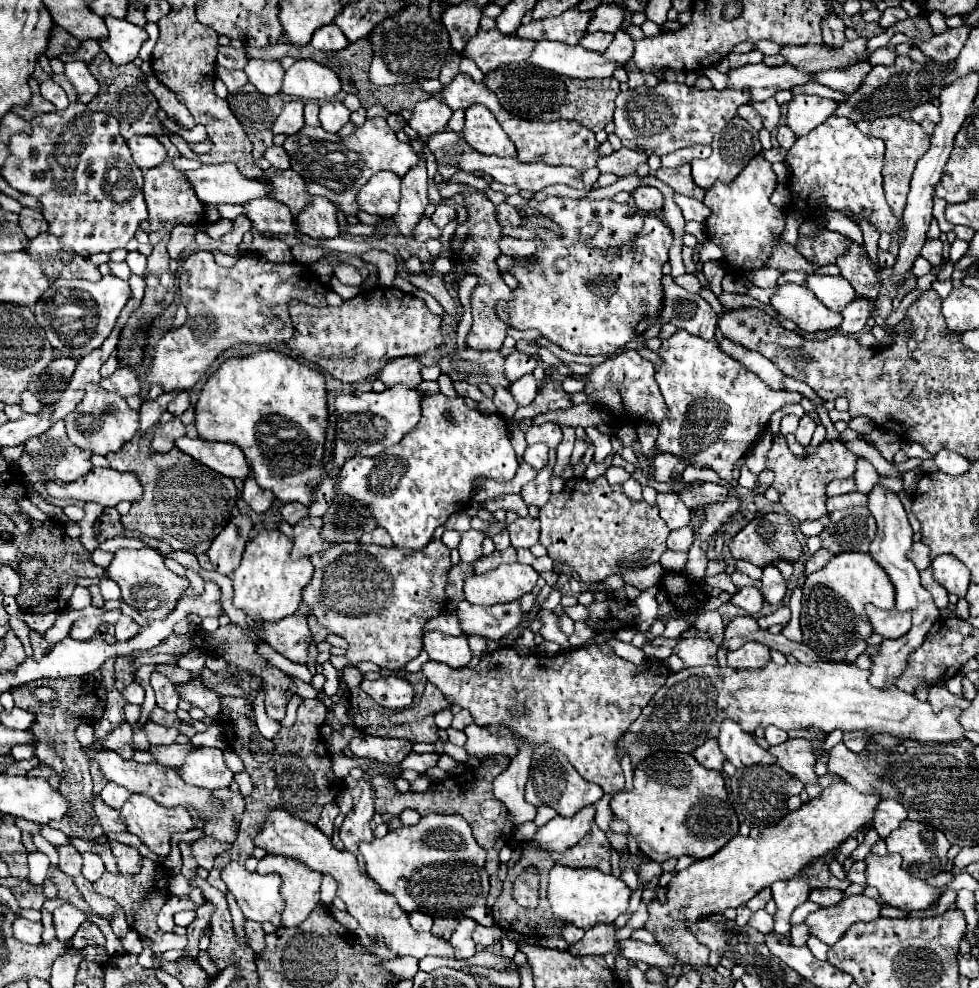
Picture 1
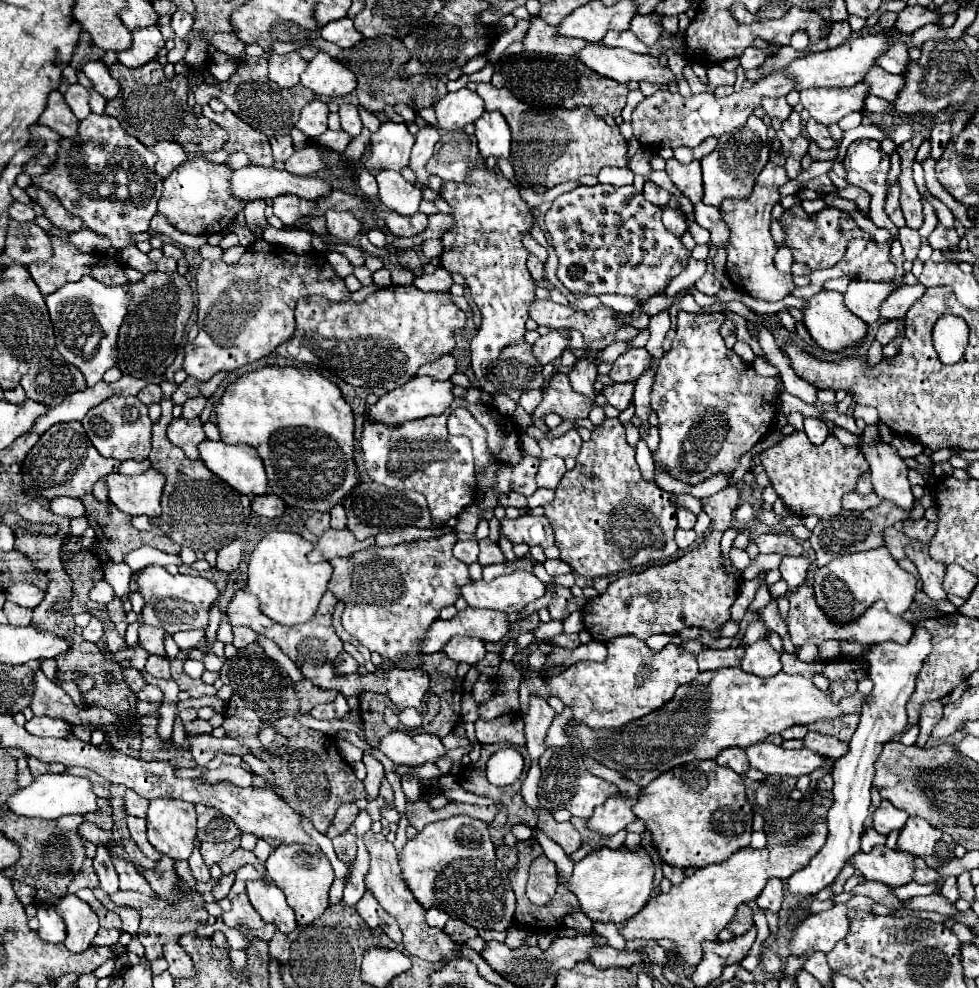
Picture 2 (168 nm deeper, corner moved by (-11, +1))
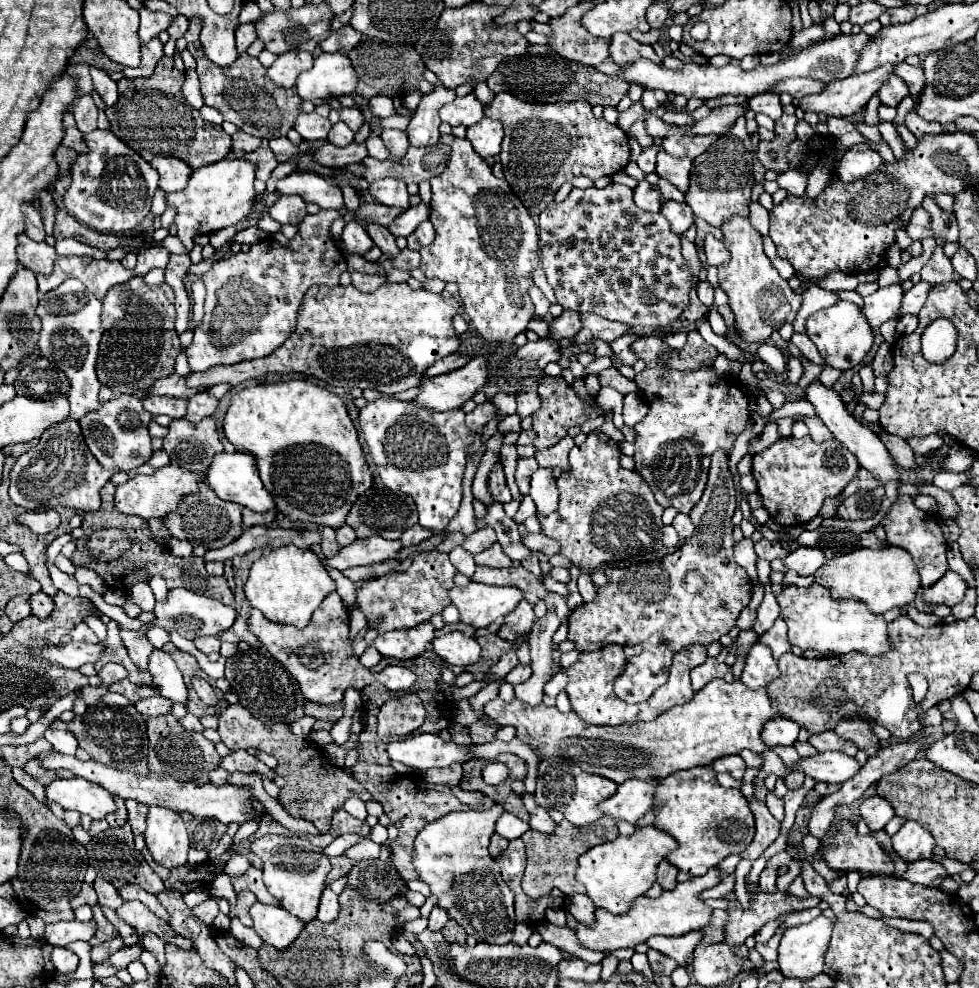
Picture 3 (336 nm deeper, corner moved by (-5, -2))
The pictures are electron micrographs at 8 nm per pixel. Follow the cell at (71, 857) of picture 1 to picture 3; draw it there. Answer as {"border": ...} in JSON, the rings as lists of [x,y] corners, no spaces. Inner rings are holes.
{"border":[[[83,883],[83,887],[81,887],[81,891],[77,893],[77,897],[71,901],[71,907],[75,909],[75,907],[81,907],[81,905],[95,905],[95,903],[97,903],[97,893],[95,893],[95,889],[93,889],[91,885]]]}

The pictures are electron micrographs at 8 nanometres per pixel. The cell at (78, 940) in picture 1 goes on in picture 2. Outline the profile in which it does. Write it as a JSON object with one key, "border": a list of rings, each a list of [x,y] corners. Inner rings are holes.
{"border":[[[99,928],[99,932],[91,940],[91,946],[111,946],[111,944],[117,944],[119,942],[119,936],[121,936],[121,930]]]}

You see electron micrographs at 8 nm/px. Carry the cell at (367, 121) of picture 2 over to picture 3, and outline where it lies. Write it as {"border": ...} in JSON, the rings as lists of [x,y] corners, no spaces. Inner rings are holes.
{"border":[[[371,133],[371,135],[367,137],[367,141],[365,141],[365,147],[367,147],[369,157],[375,157],[375,159],[379,159],[379,161],[385,161],[385,159],[387,159],[387,149],[385,149],[385,145],[383,145],[383,141],[381,141],[379,135]]]}

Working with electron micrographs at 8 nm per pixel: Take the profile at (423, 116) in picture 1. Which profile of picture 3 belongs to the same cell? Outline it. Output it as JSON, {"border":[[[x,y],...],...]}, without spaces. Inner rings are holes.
{"border":[[[469,93],[465,97],[457,97],[455,101],[443,105],[439,109],[439,117],[441,117],[441,121],[447,121],[453,127],[455,125],[471,127],[479,119],[483,119],[483,105],[477,101],[477,97],[473,93]]]}

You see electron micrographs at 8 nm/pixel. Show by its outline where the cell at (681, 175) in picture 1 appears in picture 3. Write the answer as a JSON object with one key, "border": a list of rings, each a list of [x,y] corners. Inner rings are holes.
{"border":[[[663,149],[657,155],[657,175],[661,179],[667,179],[669,183],[673,183],[683,193],[687,193],[687,189],[689,189],[691,165],[693,165],[691,159],[675,159],[675,157],[667,155]]]}

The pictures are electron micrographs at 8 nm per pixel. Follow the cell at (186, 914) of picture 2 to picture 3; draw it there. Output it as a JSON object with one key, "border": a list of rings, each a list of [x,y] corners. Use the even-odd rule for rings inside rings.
{"border":[[[125,901],[115,911],[123,921],[133,925],[139,935],[145,935],[147,931],[151,931],[157,937],[161,937],[165,943],[175,943],[177,947],[191,947],[193,945],[191,939],[177,937],[175,931],[171,931],[171,925],[167,921],[159,919],[155,913],[151,913],[141,901]]]}

